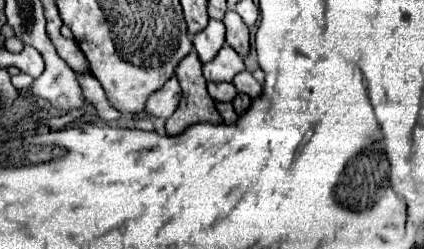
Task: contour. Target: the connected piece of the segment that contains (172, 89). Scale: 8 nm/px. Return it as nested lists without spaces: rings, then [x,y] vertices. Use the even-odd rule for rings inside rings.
[[[170,78],[164,88],[160,88],[158,92],[154,92],[150,96],[150,100],[146,102],[146,108],[144,112],[148,116],[156,116],[156,118],[168,118],[174,114],[174,110],[178,108],[178,102],[180,102],[180,84],[176,78]]]

